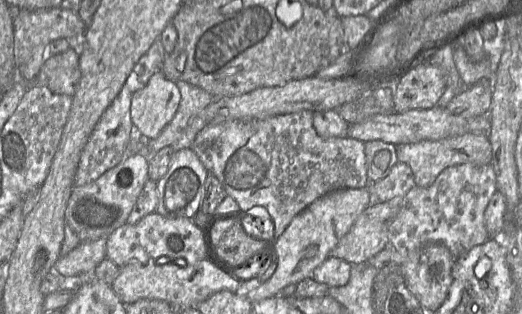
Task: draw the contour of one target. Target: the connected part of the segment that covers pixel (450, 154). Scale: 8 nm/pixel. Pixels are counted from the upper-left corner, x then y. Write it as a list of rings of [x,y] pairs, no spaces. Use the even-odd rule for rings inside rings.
[[[465,134],[441,140],[425,140],[395,146],[398,161],[410,167],[414,181],[419,187],[428,187],[448,167],[467,163],[485,166],[490,165],[492,160],[491,143],[484,134]]]

